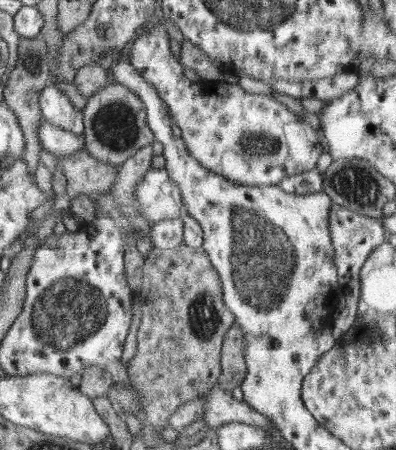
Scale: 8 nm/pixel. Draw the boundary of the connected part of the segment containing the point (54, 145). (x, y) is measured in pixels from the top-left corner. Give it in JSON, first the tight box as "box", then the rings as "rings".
{"box":[41,119,87,158],"rings":[[[43,119],[41,128],[41,141],[43,148],[52,152],[58,158],[70,157],[74,153],[87,148],[86,139],[78,133],[69,133],[58,129]]]}

